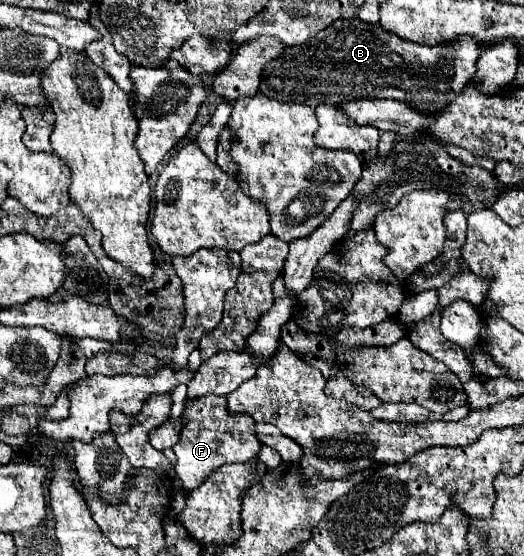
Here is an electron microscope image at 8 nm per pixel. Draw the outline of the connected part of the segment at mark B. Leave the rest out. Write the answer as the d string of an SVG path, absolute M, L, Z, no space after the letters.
M338 19L326 29L322 29L316 37L308 39L304 45L286 47L284 53L272 59L260 81L260 93L286 103L300 103L316 109L322 103L342 105L356 99L402 99L420 111L444 109L448 101L454 101L458 93L468 85L472 73L476 71L476 61L480 55L480 41L474 35L456 35L452 41L440 47L414 45L412 41L404 41L394 33L388 33L380 25L364 23L362 19Z

